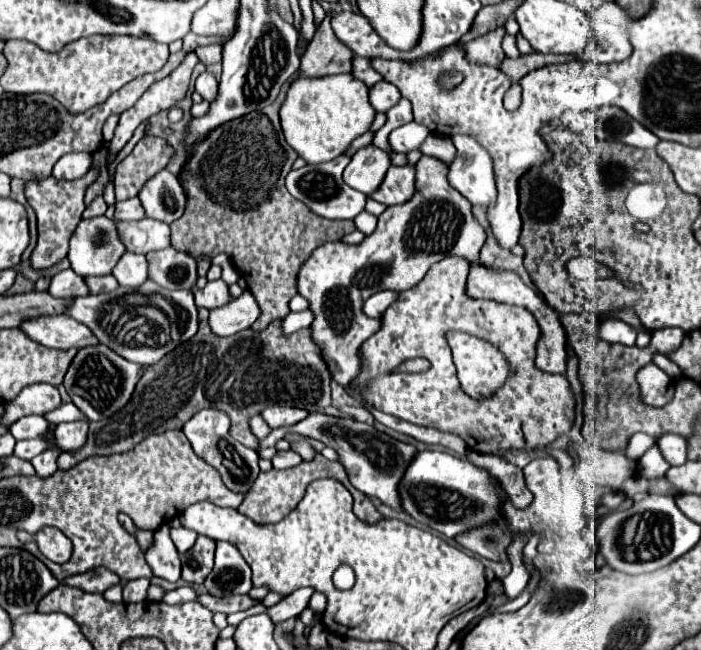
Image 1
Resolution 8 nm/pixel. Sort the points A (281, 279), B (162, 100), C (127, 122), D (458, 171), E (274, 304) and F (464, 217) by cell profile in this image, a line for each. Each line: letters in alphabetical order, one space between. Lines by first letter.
A E
B C
D
F

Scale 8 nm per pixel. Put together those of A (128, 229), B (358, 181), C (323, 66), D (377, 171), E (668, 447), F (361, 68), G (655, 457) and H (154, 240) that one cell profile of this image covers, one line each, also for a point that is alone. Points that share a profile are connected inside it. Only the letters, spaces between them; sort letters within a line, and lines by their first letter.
A H
B D
C
E
F
G

